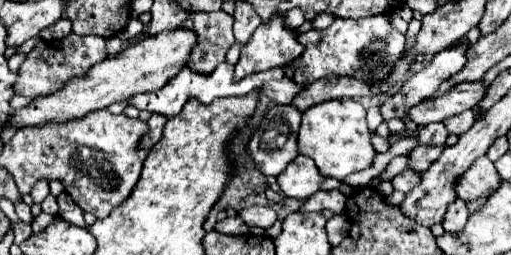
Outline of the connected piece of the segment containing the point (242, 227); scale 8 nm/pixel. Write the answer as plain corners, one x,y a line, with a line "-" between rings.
238,214
228,216
226,220
218,222
216,228
218,228
218,232
226,232
226,234
246,234
250,230
250,226

